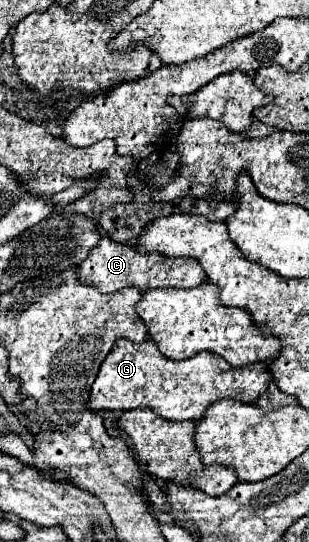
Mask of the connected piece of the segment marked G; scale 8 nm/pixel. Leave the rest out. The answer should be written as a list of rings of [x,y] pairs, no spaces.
[[[127,339],[115,341],[105,363],[101,363],[97,379],[89,395],[89,407],[99,409],[137,409],[149,407],[163,419],[171,421],[199,421],[205,415],[205,409],[219,399],[237,399],[243,403],[255,403],[259,393],[271,381],[267,363],[257,361],[243,367],[229,365],[223,357],[215,353],[199,353],[191,359],[173,361],[165,357],[153,339],[143,343],[133,343]]]

